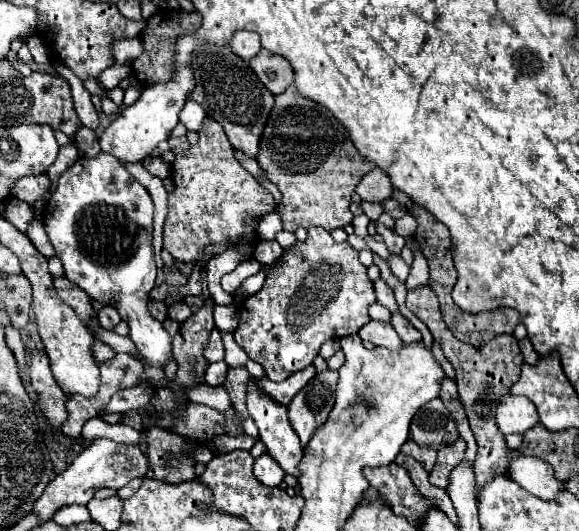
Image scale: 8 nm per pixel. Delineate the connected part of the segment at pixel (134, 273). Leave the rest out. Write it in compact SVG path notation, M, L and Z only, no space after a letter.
M99 153L93 159L79 157L59 177L57 189L45 205L43 225L63 263L65 277L93 301L113 305L129 325L129 337L141 355L149 363L165 367L173 351L171 337L147 311L157 273L151 247L153 213L149 191L113 155Z

